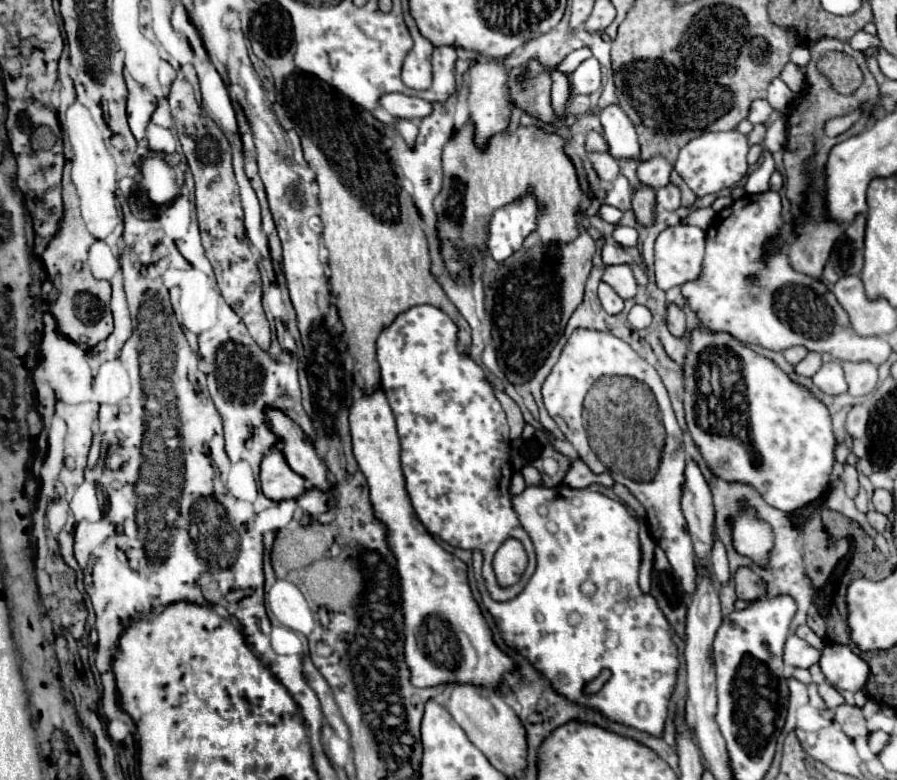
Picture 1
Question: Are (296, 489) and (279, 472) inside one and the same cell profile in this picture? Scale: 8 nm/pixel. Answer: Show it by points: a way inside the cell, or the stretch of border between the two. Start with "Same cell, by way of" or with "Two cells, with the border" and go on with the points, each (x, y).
Same cell, by way of (287, 478)

